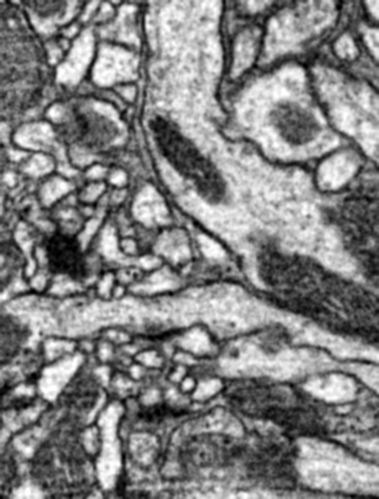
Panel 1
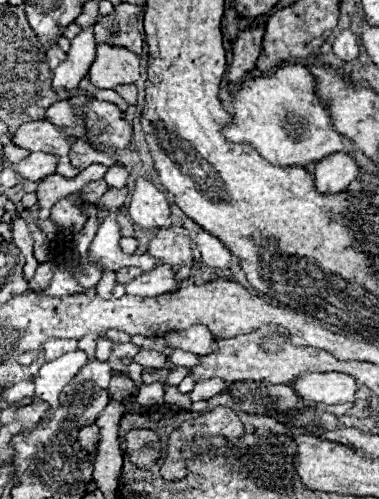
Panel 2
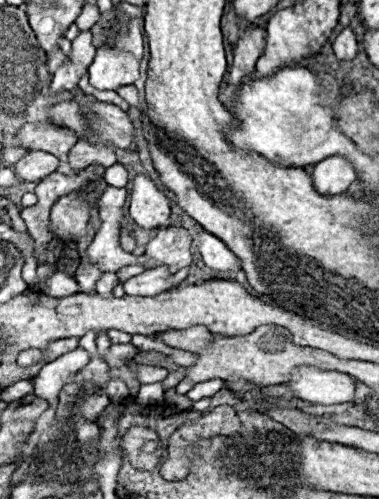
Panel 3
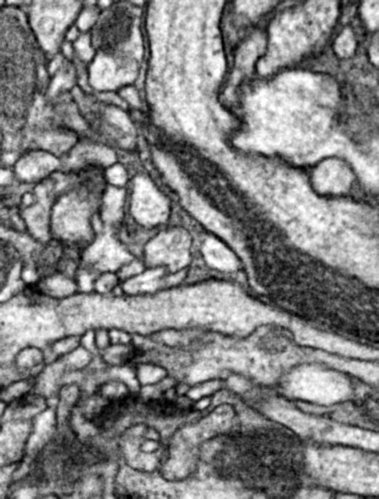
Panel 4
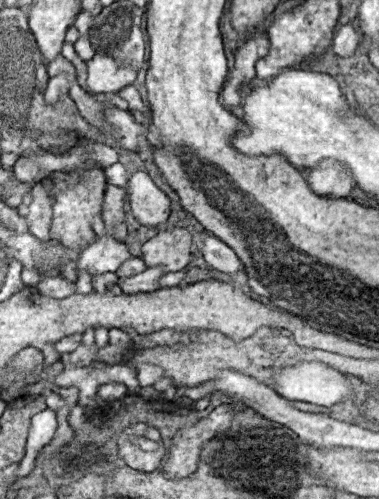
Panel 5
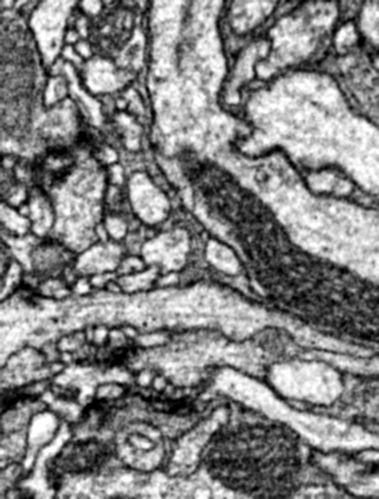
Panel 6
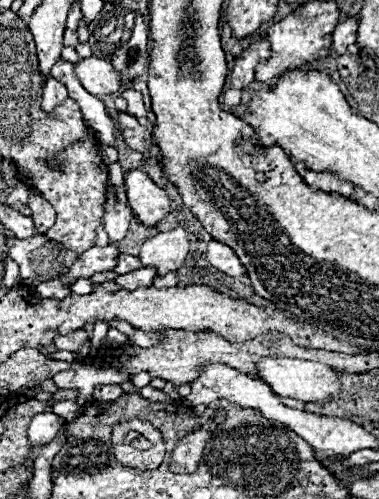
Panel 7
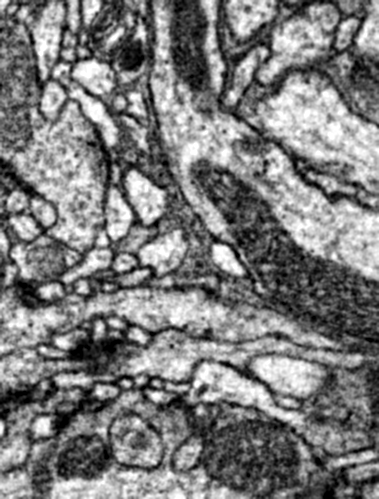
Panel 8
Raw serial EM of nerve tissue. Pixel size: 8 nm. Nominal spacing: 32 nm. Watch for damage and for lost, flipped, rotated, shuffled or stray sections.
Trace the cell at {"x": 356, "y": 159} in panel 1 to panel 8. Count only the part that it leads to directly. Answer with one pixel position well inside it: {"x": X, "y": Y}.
{"x": 330, "y": 184}

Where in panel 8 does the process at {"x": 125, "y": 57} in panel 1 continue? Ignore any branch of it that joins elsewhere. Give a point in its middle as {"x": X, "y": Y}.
{"x": 97, "y": 77}

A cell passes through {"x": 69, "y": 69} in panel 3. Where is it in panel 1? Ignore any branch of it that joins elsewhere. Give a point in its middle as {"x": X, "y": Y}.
{"x": 78, "y": 60}

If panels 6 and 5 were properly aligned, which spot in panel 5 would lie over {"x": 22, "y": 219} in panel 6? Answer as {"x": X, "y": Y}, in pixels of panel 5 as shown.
{"x": 22, "y": 219}

